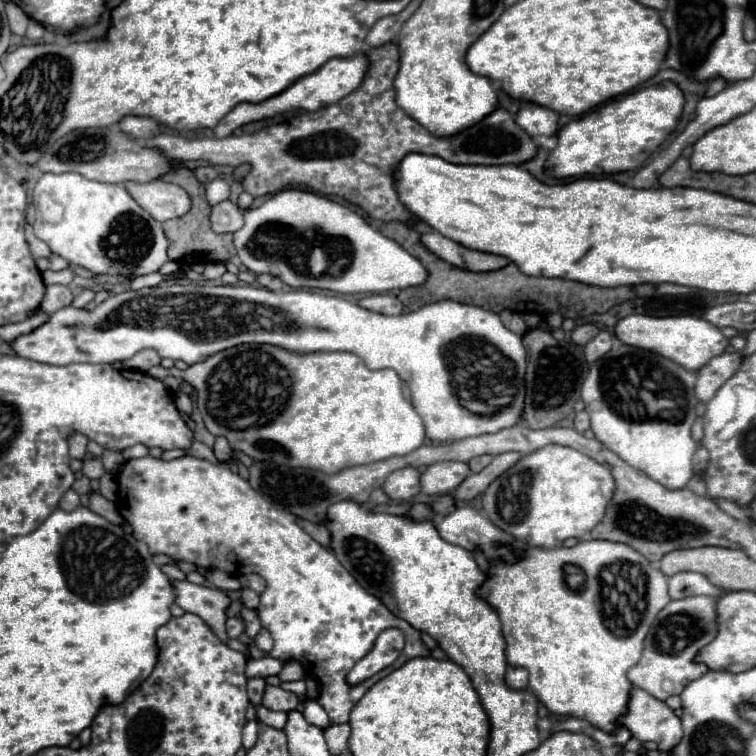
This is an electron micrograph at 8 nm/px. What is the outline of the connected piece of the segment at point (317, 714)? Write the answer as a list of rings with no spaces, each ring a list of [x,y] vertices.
[[[309,699],[309,701],[305,703],[303,717],[307,719],[307,723],[311,723],[311,725],[315,725],[315,727],[319,727],[319,729],[331,727],[331,721],[329,721],[325,709],[323,709],[317,701],[311,701],[311,699]]]

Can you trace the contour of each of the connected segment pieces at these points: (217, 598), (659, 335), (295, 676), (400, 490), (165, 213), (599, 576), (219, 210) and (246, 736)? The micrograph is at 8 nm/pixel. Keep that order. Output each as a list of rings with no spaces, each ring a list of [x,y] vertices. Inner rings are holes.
[[[175,581],[173,585],[177,589],[175,603],[187,613],[201,617],[207,623],[207,627],[225,643],[229,639],[225,633],[227,609],[231,605],[229,595],[221,589],[195,585],[189,581]]]
[[[629,315],[617,323],[617,337],[623,343],[631,343],[633,347],[643,347],[647,351],[655,351],[689,371],[699,371],[713,357],[721,355],[729,345],[729,339],[721,333],[719,327],[709,321],[693,315],[677,315],[677,317],[649,317],[649,315]]]
[[[287,661],[279,673],[279,679],[285,683],[285,681],[299,681],[299,679],[305,679],[305,669],[301,663],[295,663],[295,661]]]
[[[405,467],[405,469],[399,469],[399,471],[393,471],[385,485],[383,485],[383,491],[389,495],[389,499],[393,501],[407,501],[407,499],[413,499],[415,495],[421,493],[421,483],[419,483],[419,469],[415,467]]]
[[[161,179],[149,183],[127,181],[125,189],[157,221],[181,217],[191,209],[191,197],[187,195],[187,191]]]
[[[591,539],[579,541],[575,547],[547,551],[533,547],[523,553],[519,563],[493,565],[487,581],[479,589],[479,595],[485,597],[499,613],[507,641],[507,661],[513,667],[525,667],[529,671],[529,687],[549,713],[585,719],[605,733],[615,733],[621,727],[619,717],[627,713],[629,693],[633,687],[627,679],[627,671],[641,659],[649,625],[671,601],[667,593],[667,575],[651,567],[635,549],[623,543]],[[569,563],[583,569],[587,577],[585,589],[573,591],[567,587],[563,567]]]
[[[223,201],[211,211],[211,227],[215,233],[235,233],[243,227],[243,211],[231,201]]]
[[[249,721],[243,727],[243,747],[245,749],[251,749],[255,745],[255,741],[257,741],[257,727],[259,727],[257,721]]]

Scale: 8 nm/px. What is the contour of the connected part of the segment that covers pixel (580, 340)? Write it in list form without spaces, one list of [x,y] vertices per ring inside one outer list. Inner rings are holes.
[[[587,323],[587,325],[575,327],[575,331],[571,333],[571,339],[573,339],[577,345],[585,345],[585,343],[589,343],[597,333],[599,333],[599,329],[597,329],[595,325]]]

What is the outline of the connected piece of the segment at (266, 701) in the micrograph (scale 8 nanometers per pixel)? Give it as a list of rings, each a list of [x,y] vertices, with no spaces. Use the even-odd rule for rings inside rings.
[[[267,685],[261,703],[263,703],[267,709],[271,709],[271,711],[293,711],[293,709],[299,705],[299,699],[297,699],[297,695],[291,693],[291,691],[283,691],[281,687]]]

